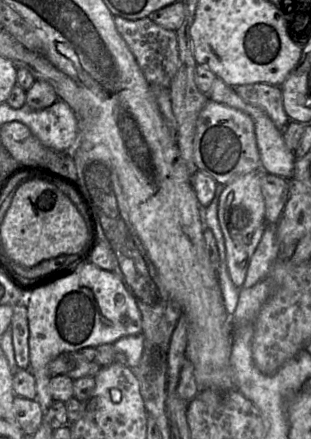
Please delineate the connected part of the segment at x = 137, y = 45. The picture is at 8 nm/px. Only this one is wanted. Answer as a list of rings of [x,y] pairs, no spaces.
[[[115,16],[114,22],[118,33],[124,39],[130,51],[134,55],[149,84],[169,88],[179,65],[176,31],[166,29],[156,24],[150,17],[138,20],[128,20]]]

